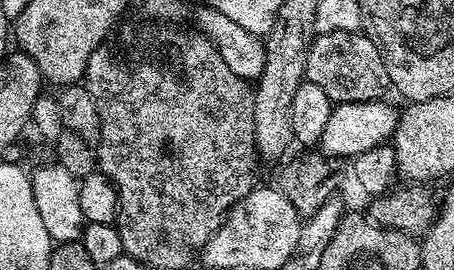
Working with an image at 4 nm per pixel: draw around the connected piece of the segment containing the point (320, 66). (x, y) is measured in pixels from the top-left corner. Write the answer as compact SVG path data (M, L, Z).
M339 30L338 32L317 34L313 38L310 52L306 56L304 77L307 81L318 84L318 88L322 88L322 92L326 92L326 96L330 96L330 100L334 104L338 102L374 102L383 95L380 93L384 89L387 91L390 86L386 64L378 52L378 48L368 39L368 35L360 30Z

